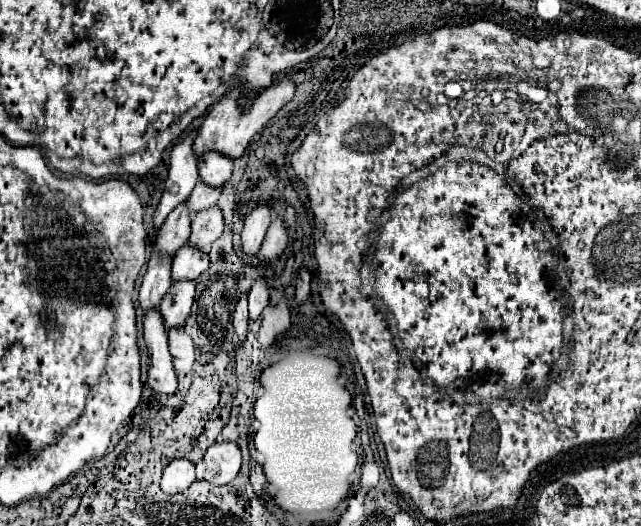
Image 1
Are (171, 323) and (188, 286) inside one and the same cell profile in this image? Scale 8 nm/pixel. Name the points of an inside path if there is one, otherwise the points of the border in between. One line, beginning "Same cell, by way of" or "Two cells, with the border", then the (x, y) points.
Same cell, by way of (173, 313)

